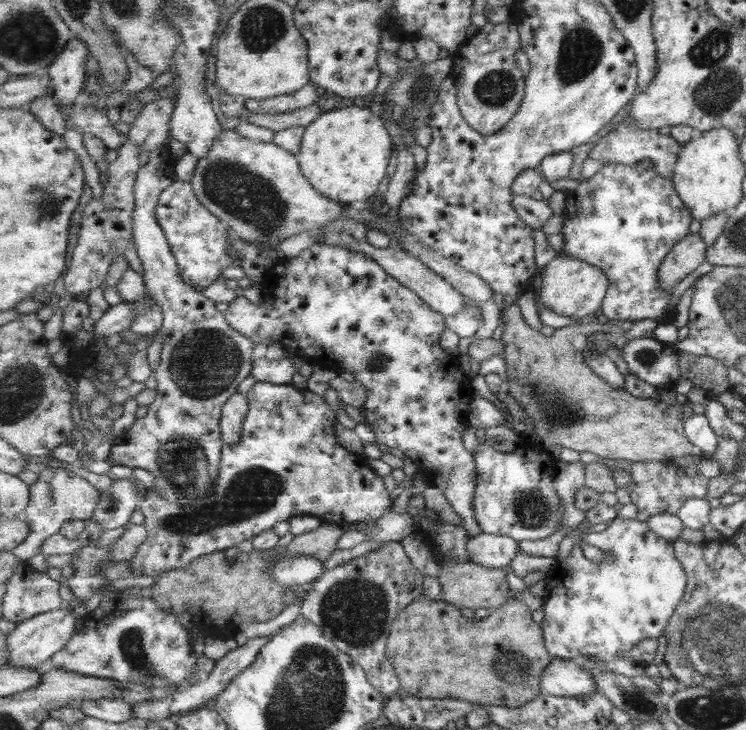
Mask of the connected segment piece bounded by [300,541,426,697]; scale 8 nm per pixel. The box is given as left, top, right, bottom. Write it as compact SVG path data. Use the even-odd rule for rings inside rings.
M385 541L378 550L326 570L303 597L300 614L322 627L323 634L350 654L364 668L377 690L393 697L402 683L387 654L391 626L411 602L426 596L423 580L425 575L405 554L403 544Z

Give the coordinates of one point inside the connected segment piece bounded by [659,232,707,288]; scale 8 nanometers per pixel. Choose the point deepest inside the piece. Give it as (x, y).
(688, 254)

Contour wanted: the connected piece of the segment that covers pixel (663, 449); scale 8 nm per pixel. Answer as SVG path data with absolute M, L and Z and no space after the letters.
M519 306L501 308L504 315L502 342L506 342L505 356L507 382L505 389L533 420L528 426L535 433L538 444L548 448L560 444L577 452L592 452L600 458L621 458L632 462L666 461L682 463L698 448L686 437L682 405L672 406L660 398L638 398L627 389L617 389L579 358L579 345L584 345L589 335L596 331L594 324L575 324L559 328L553 337L535 332L523 318Z

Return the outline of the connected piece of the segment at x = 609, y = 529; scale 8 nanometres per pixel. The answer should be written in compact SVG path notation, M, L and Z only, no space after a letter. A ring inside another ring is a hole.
M617 516L604 528L592 529L585 542L601 551L611 551L613 560L591 561L585 558L579 547L571 558L557 560L542 581L539 592L544 597L545 618L541 623L546 646L553 658L580 659L595 655L602 661L613 661L619 653L627 654L645 638L658 638L674 616L683 600L687 576L683 573L683 563L675 554L674 542L660 538L651 530L648 521L623 519Z

